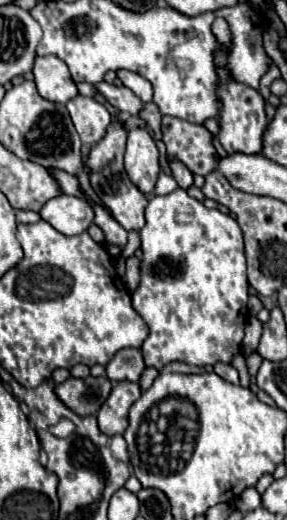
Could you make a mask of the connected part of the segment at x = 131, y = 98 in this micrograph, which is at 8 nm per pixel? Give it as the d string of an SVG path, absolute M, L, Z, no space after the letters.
M99 82L97 90L105 96L105 100L109 104L113 104L115 108L119 108L121 112L139 116L139 112L145 108L145 104L141 102L141 98L135 96L135 92L131 92L125 86L115 86L115 84L107 84L107 82Z

